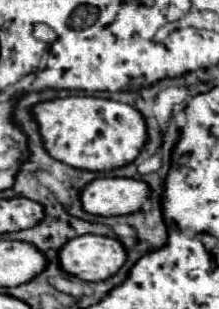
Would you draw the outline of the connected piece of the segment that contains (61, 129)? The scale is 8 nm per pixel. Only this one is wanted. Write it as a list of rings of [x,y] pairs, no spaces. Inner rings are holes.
[[[57,98],[37,104],[33,108],[33,114],[39,122],[45,150],[53,158],[79,170],[101,172],[127,166],[139,156],[143,144],[147,142],[147,124],[143,114],[129,104],[107,98]]]

